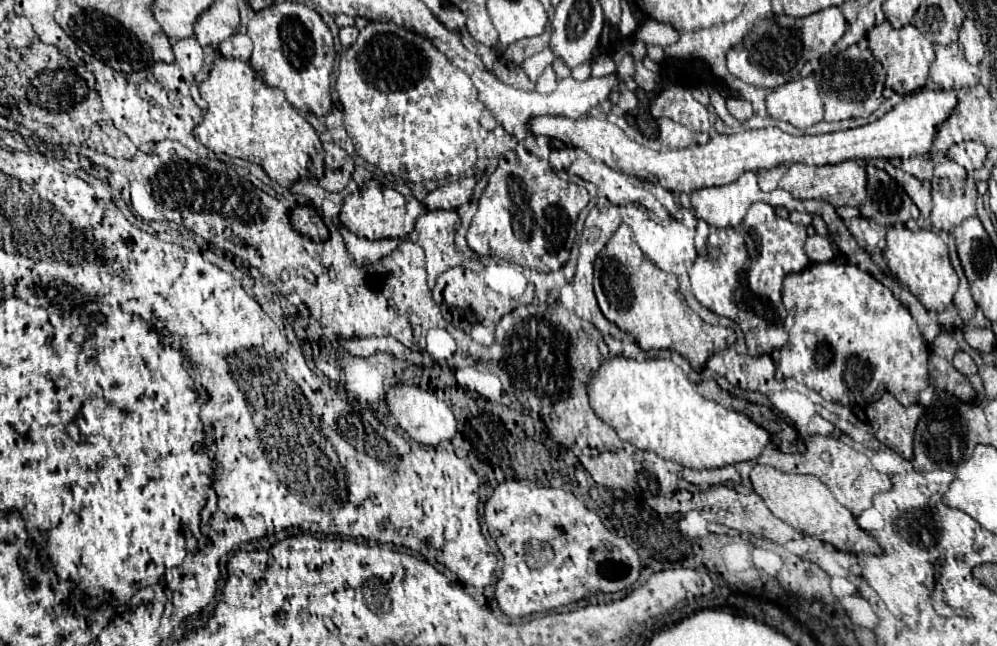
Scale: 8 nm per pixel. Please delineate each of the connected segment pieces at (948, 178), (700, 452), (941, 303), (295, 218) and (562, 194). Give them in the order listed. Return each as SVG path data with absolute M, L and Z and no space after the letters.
M948 160L938 164L932 178L932 200L934 208L930 214L936 230L952 230L966 218L976 216L975 205L966 198L967 173L960 164Z
M614 356L604 360L588 380L588 398L594 414L612 426L620 440L692 470L754 460L770 442L770 434L748 416L730 412L700 396L684 372L672 360L664 358L638 362L634 358Z
M902 224L888 228L886 248L882 252L888 272L898 278L918 300L922 294L922 306L926 310L942 312L952 304L952 298L958 290L958 276L948 258L948 246L934 230L910 230Z
M298 206L298 208L290 210L290 224L298 234L308 236L314 242L322 242L328 238L328 230L326 230L322 218L310 206Z
M530 136L500 158L466 234L468 246L476 254L496 256L538 272L554 272L564 266L576 238L576 218L590 196L586 188L558 178L548 164L548 154L550 140Z

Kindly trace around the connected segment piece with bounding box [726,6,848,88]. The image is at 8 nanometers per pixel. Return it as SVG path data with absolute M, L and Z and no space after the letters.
M836 6L820 10L820 14L810 14L808 18L770 16L754 24L754 28L744 36L742 44L738 44L734 50L728 50L728 70L750 86L778 88L796 78L808 60L830 52L832 46L844 36L846 28L848 22Z

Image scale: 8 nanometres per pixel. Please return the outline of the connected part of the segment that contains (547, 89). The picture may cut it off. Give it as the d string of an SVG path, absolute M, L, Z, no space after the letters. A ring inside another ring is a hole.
M548 66L544 72L542 72L542 76L536 80L536 90L540 92L540 94L550 94L552 90L556 90L556 74L554 74L554 70L552 70L552 66Z

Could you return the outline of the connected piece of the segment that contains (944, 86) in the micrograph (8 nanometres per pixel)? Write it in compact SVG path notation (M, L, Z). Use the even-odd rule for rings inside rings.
M946 44L936 46L936 60L930 66L930 80L940 90L962 90L980 82L980 70L964 58L960 44Z

